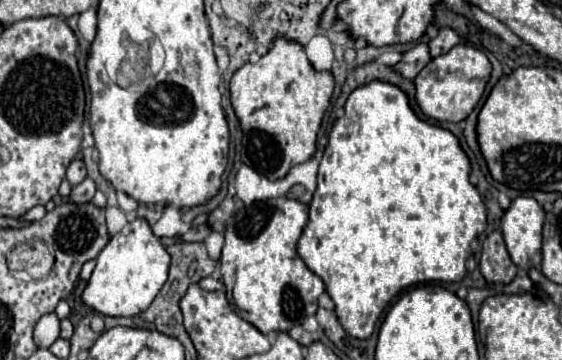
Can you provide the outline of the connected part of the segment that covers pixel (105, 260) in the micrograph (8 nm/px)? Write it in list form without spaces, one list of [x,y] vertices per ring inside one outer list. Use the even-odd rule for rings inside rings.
[[[134,219],[120,233],[116,233],[108,245],[96,257],[94,273],[82,293],[82,301],[94,311],[112,317],[138,315],[154,301],[158,291],[168,279],[170,253],[162,245],[160,237],[152,233],[146,219]]]

